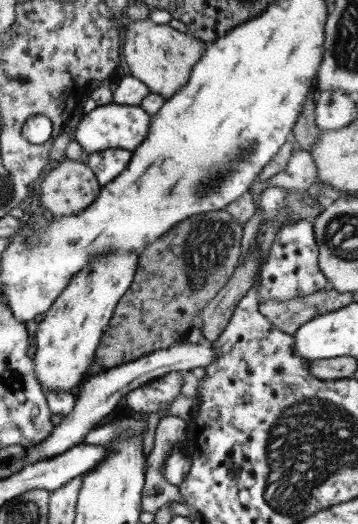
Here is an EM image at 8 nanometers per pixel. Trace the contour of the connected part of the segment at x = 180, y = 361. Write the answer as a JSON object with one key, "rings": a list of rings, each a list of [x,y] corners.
{"rings":[[[175,343],[163,349],[153,350],[151,353],[137,359],[128,360],[127,363],[104,370],[98,374],[87,375],[75,393],[75,403],[71,411],[66,416],[62,416],[62,420],[52,427],[49,436],[45,436],[43,442],[39,441],[39,444],[35,444],[35,446],[23,448],[25,449],[25,456],[23,456],[23,462],[21,462],[21,468],[19,469],[27,467],[31,463],[37,463],[37,461],[51,459],[51,457],[60,455],[67,449],[82,443],[83,437],[89,431],[93,431],[95,425],[108,413],[111,413],[124,395],[132,389],[137,389],[156,377],[163,377],[170,371],[187,374],[194,367],[205,367],[210,364],[213,360],[216,360],[217,356],[218,351],[212,349],[212,347],[203,347],[200,344],[191,343]]]}

